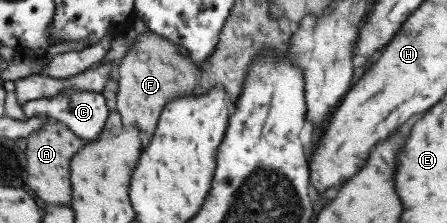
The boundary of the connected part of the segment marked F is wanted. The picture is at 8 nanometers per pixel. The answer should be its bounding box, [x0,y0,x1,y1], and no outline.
[115,29,199,149]

